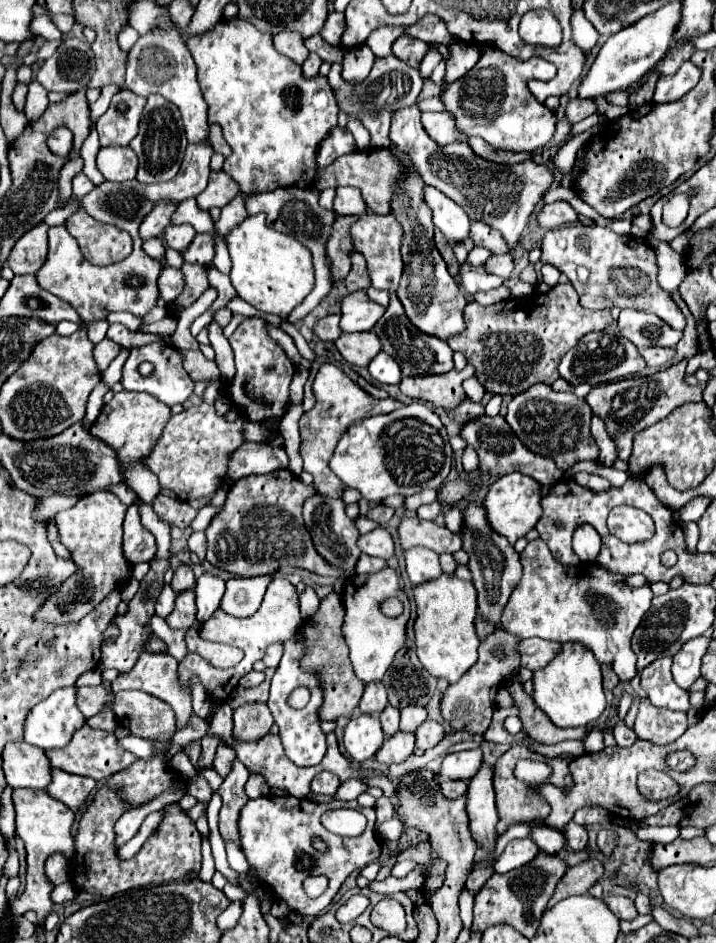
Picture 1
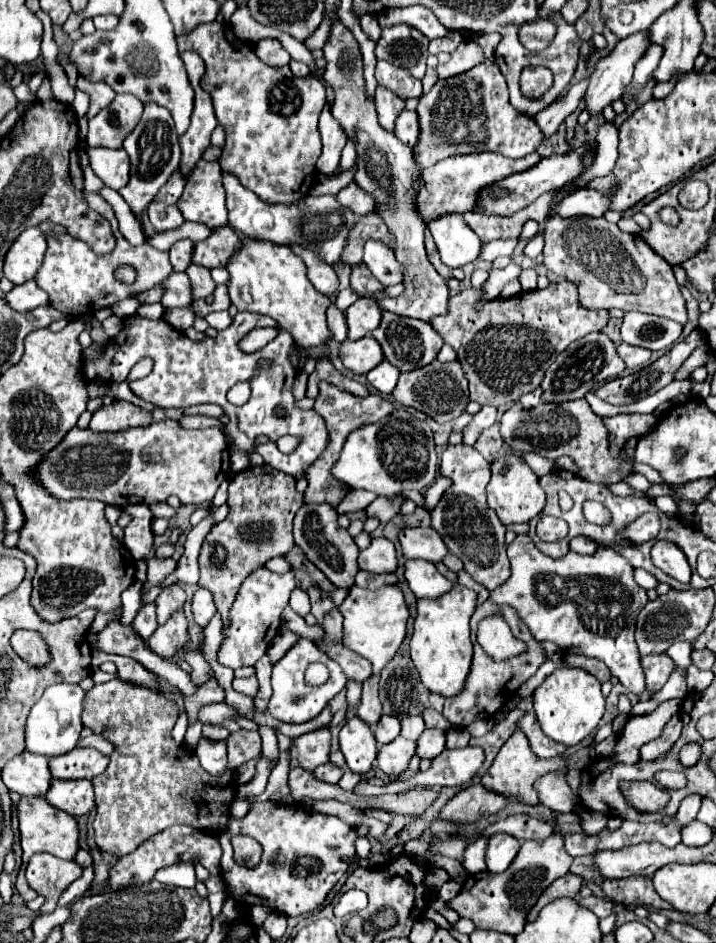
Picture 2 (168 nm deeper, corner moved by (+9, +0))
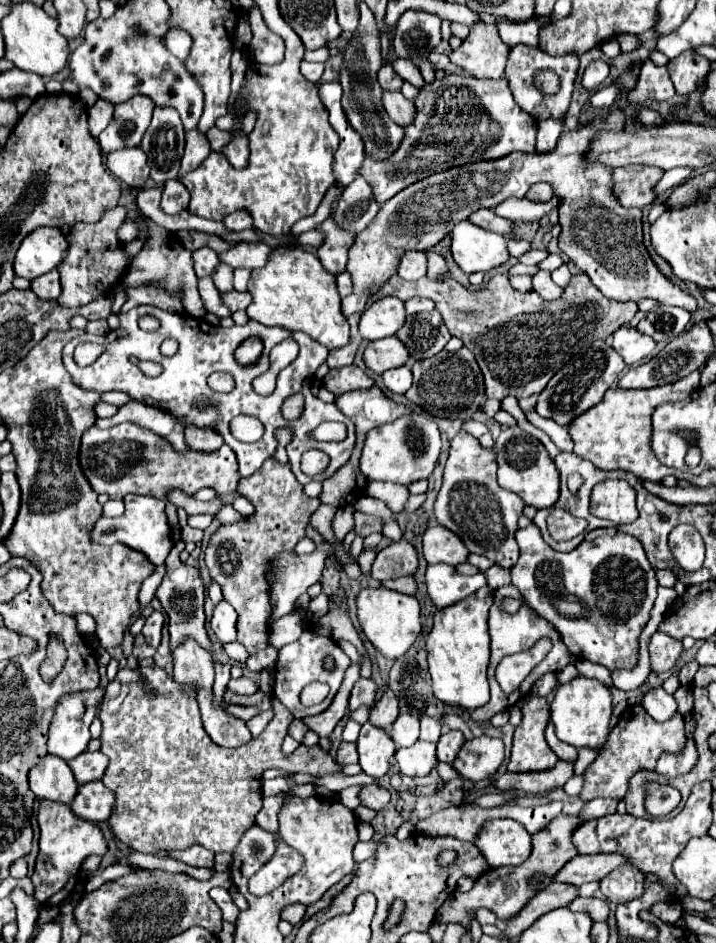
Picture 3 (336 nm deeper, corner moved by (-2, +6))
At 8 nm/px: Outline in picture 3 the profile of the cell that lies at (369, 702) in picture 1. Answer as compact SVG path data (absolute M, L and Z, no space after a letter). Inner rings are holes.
M387 690L383 694L383 698L379 698L379 702L375 704L375 708L369 714L369 722L377 728L387 730L387 726L391 726L399 716L399 706L397 706L397 696Z

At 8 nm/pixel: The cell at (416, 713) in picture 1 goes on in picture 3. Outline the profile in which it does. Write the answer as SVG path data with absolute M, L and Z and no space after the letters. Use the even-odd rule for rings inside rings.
M421 718L421 740L437 742L441 738L443 726L435 718Z

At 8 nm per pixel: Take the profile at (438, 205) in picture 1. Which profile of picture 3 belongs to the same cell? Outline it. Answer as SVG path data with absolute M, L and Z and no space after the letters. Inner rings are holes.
M459 222L453 232L453 260L465 274L487 272L509 262L507 240L501 234L481 230L479 226L471 226L471 222Z

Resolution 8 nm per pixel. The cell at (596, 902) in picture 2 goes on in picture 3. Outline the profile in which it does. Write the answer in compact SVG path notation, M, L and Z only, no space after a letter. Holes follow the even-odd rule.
M575 898L567 904L571 912L587 912L593 922L605 922L609 914L609 902L601 898Z

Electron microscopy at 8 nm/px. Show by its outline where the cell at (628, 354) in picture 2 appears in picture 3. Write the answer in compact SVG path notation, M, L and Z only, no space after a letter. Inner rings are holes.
M623 326L619 330L613 332L613 342L611 348L617 350L617 354L621 354L621 358L625 360L625 364L637 364L643 358L647 358L653 348L655 348L655 340L641 334L637 328L629 328Z

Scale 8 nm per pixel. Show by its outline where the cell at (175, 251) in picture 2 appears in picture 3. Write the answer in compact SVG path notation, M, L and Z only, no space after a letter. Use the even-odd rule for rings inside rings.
M199 248L193 252L193 264L195 264L195 272L199 278L211 276L215 272L215 268L221 264L217 252L213 252L211 248Z

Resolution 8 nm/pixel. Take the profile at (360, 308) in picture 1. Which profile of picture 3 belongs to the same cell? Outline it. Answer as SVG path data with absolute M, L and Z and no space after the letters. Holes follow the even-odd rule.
M381 298L365 310L359 322L359 330L365 340L395 336L397 330L405 324L405 318L405 306L399 298Z

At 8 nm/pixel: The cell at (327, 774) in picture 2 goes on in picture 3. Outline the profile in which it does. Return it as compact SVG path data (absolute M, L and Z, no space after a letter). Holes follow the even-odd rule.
M341 742L337 750L337 764L355 764L357 762L357 744L355 742Z

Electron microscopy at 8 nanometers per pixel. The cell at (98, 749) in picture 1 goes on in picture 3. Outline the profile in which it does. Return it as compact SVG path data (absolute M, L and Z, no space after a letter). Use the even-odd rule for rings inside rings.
M85 752L85 754L81 754L81 758L73 758L73 762L69 762L77 782L81 782L81 784L101 780L107 764L109 764L109 760L103 752Z

